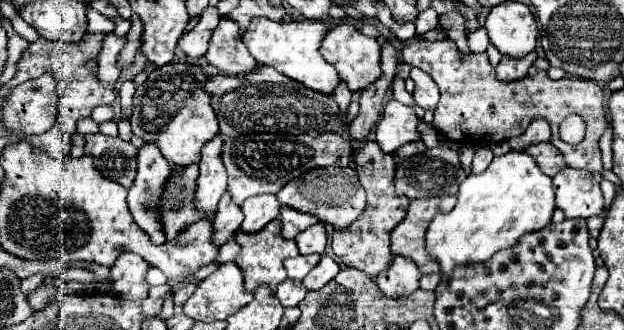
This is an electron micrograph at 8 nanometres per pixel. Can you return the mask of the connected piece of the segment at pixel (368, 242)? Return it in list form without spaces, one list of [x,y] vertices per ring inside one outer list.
[[[372,138],[360,140],[354,144],[354,166],[358,172],[358,178],[368,194],[368,206],[358,216],[358,220],[348,228],[338,228],[332,232],[332,250],[340,262],[346,266],[358,268],[366,272],[368,276],[376,278],[382,274],[392,260],[390,252],[390,232],[392,228],[406,216],[410,200],[406,196],[398,196],[394,190],[394,178],[396,178],[396,160],[394,154],[382,152],[378,148],[378,142]]]

